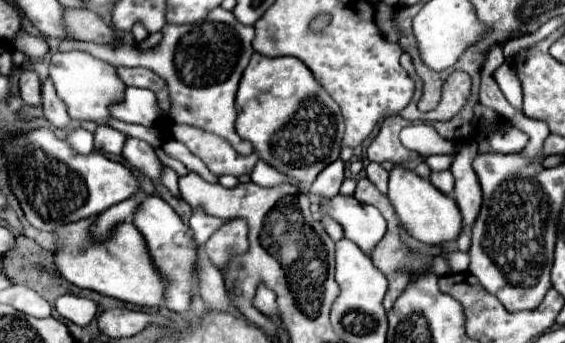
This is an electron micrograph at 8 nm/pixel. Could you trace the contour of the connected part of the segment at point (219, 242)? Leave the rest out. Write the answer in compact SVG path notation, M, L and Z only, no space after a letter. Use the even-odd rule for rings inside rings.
M236 219L230 221L228 228L218 228L210 240L204 244L204 250L208 258L214 262L214 266L222 268L228 262L230 254L246 252L248 240L246 240L246 221Z

